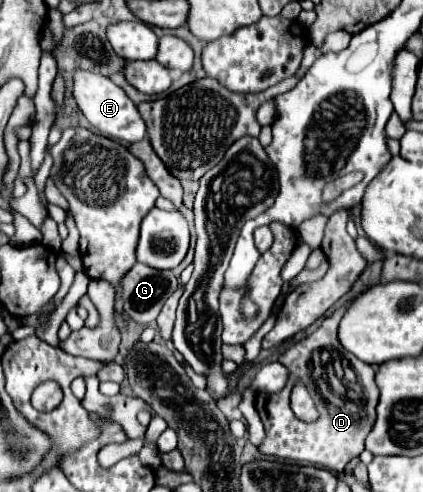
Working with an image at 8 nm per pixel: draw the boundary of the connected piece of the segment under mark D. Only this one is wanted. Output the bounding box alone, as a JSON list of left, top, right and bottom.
[255,298,379,472]

